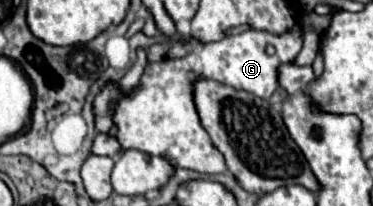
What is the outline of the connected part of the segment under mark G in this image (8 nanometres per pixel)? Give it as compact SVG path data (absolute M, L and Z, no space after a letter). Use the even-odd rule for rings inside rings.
M297 24L283 34L243 30L239 34L225 36L223 40L207 42L183 58L163 58L159 62L149 62L137 88L127 94L121 94L117 82L103 84L93 100L93 114L105 114L111 102L115 102L113 126L117 128L117 140L123 150L135 148L151 156L163 156L179 168L189 168L201 174L219 174L227 170L225 158L213 146L209 134L201 126L193 100L195 82L217 80L221 84L233 86L235 90L245 90L263 100L269 100L277 88L279 64L293 62L301 46L303 30ZM267 44L275 48L275 54L267 54Z

